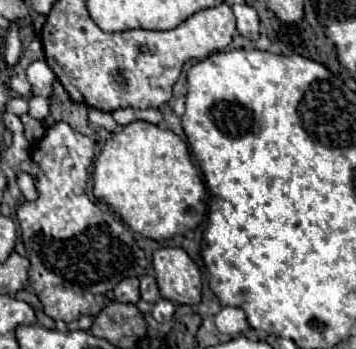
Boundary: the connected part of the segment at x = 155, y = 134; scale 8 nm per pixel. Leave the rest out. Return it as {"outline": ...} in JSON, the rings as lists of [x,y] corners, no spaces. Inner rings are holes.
{"outline":[[[133,121],[125,125],[121,133],[115,133],[107,139],[101,155],[95,159],[93,193],[101,201],[105,201],[131,231],[155,241],[171,239],[195,229],[203,221],[207,211],[207,189],[195,165],[191,163],[187,145],[173,131],[159,129],[157,125],[147,121]]]}

